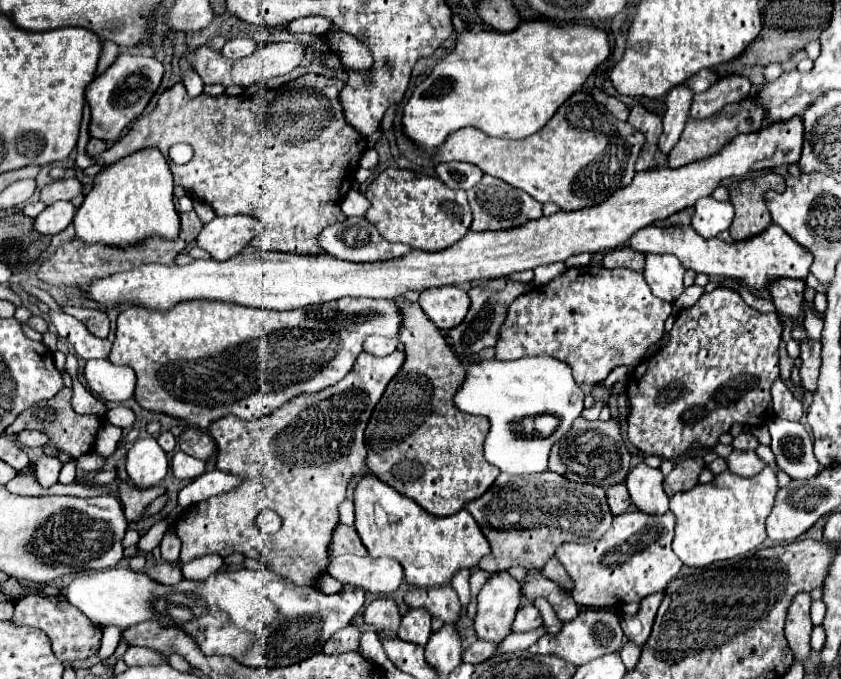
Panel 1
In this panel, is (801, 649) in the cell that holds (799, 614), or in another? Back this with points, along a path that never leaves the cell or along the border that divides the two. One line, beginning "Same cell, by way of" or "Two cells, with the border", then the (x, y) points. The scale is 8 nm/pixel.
Same cell, by way of (800, 632)

